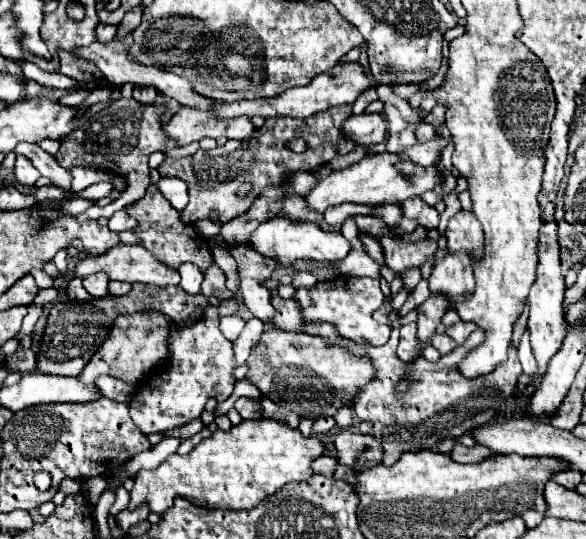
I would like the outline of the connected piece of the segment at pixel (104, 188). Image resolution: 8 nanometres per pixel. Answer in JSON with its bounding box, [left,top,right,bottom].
[67,182,114,201]

